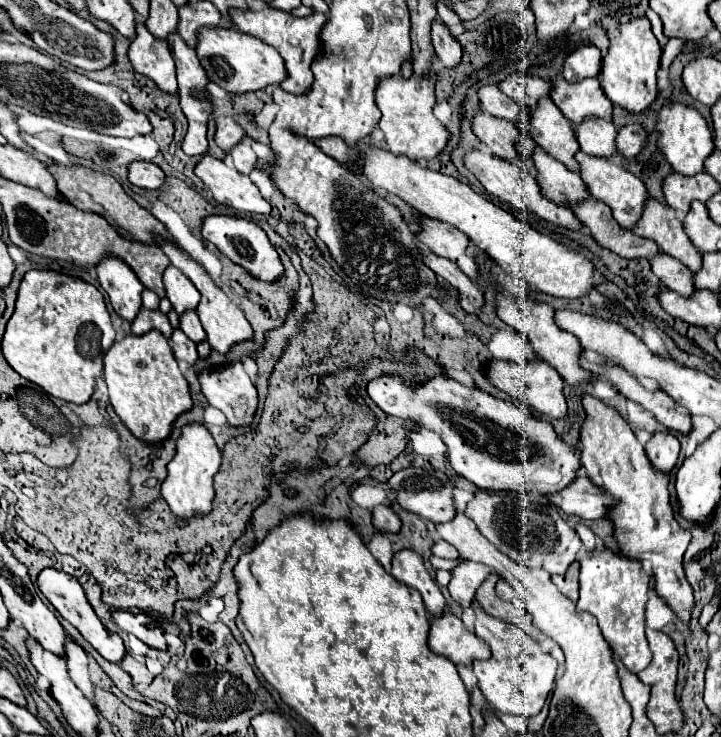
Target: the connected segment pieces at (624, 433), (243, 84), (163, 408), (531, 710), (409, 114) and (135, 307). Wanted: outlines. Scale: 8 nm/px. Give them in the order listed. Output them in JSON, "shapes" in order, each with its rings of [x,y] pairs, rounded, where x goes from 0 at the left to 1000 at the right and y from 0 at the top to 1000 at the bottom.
{"shapes":[[[[809,537],[809,554],[814,567],[806,578],[806,630],[814,638],[817,651],[853,676],[853,684],[842,692],[842,700],[850,708],[859,746],[870,757],[900,760],[906,765],[903,784],[908,790],[908,803],[922,811],[945,849],[953,852],[964,822],[961,798],[947,773],[947,752],[958,735],[958,722],[945,716],[936,706],[925,662],[928,646],[914,646],[903,635],[903,627],[897,624],[895,611],[883,600],[878,583],[850,554],[842,554],[820,537]]],[[[284,38],[276,46],[273,60],[273,76],[279,90],[284,92],[293,111],[312,119],[320,128],[343,128],[368,122],[376,114],[390,114],[398,106],[398,92],[387,71],[381,65],[365,60],[362,54],[354,54],[351,49],[337,49],[337,43],[329,43],[326,38]]],[[[209,448],[201,456],[173,456],[146,478],[143,513],[151,526],[151,545],[176,583],[207,605],[226,602],[240,583],[240,573],[268,554],[262,521],[251,507],[234,464],[223,450]]],[[[659,817],[653,825],[662,833],[659,860],[681,882],[678,896],[662,896],[656,901],[670,947],[687,966],[717,969],[717,972],[728,972],[728,974],[745,972],[759,950],[759,942],[764,939],[764,934],[770,928],[770,909],[773,909],[770,893],[753,887],[748,874],[736,863],[725,860],[723,852],[717,852],[712,847],[698,847],[695,841],[681,841],[681,836],[670,836],[670,830],[664,830],[664,825],[659,825]]],[[[545,103],[545,106],[526,111],[523,144],[531,155],[526,174],[531,176],[534,193],[548,212],[564,212],[573,220],[584,220],[584,217],[606,214],[620,201],[626,182],[601,157],[601,152],[598,152],[601,141],[603,141],[601,103],[595,103],[595,106],[570,103],[564,109],[559,109],[556,103]]],[[[146,350],[135,358],[135,377],[140,391],[148,396],[160,423],[171,434],[184,437],[196,421],[198,388],[179,366],[179,361],[173,361],[162,350]]]]}

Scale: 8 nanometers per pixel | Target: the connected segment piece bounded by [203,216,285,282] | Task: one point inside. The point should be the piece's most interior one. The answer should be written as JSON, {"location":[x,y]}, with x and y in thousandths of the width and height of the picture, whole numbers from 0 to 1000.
{"location":[337,328]}

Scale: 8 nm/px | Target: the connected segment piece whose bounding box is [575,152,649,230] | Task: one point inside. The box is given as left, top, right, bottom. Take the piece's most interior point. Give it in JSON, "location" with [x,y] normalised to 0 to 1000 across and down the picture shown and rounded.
{"location":[867,263]}

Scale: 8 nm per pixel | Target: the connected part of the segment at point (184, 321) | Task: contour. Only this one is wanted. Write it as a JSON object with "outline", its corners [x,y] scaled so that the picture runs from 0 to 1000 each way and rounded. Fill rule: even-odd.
{"outline":[[[270,421],[259,423],[259,429],[251,429],[248,434],[251,434],[251,448],[257,450],[257,456],[259,456],[265,464],[276,467],[276,464],[284,461],[284,448],[282,448],[282,442],[279,442]]]}

